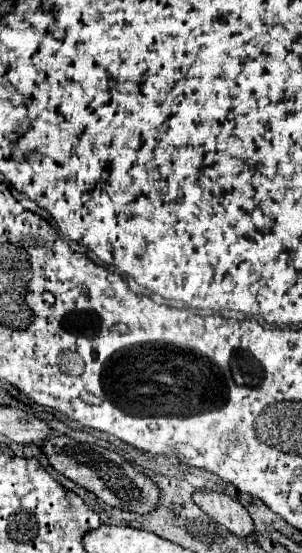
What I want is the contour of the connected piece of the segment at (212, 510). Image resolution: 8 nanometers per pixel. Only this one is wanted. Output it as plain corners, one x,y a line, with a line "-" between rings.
196,490
192,496
194,504
210,514
216,522
232,530
236,536
250,536
254,532
254,524
246,508
232,496
214,490

